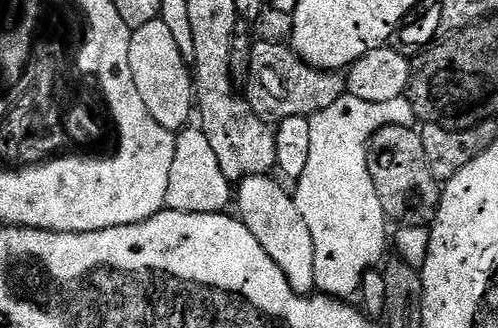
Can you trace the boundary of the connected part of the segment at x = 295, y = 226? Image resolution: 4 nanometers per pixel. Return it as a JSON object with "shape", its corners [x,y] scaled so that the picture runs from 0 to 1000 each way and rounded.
{"shape":[[[540,534],[496,540],[472,576],[472,637],[480,668],[520,729],[528,765],[552,790],[560,826],[576,838],[576,863],[596,893],[620,899],[635,884],[633,863],[633,741],[624,741],[624,704],[616,704],[616,680],[608,680],[608,655],[600,655],[590,591],[580,588]]]}

